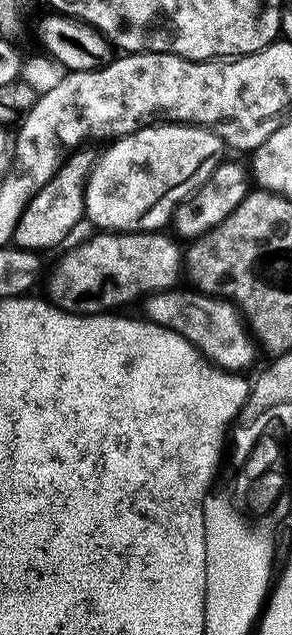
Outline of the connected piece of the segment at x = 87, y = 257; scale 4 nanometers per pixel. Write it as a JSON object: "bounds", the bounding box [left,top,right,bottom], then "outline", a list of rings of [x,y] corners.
{"bounds":[45,230,184,314],"outline":[[[102,230],[94,235],[98,236],[90,236],[75,248],[68,249],[46,276],[45,299],[62,311],[90,314],[95,310],[118,310],[129,300],[137,301],[143,294],[173,288],[179,283],[184,256],[180,248],[178,252],[169,235],[162,236],[166,234],[161,231],[111,230]]]}

